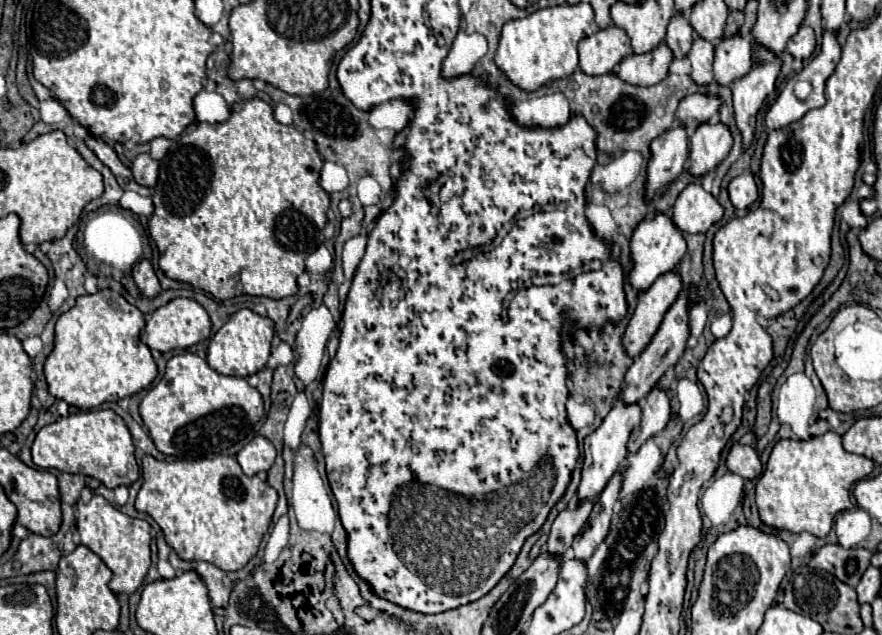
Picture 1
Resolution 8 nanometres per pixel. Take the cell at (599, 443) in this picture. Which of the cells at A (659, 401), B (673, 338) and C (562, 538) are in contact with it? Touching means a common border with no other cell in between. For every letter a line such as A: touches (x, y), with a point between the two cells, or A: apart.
A: touches (634, 428)
B: touches (624, 404)
C: touches (584, 501)

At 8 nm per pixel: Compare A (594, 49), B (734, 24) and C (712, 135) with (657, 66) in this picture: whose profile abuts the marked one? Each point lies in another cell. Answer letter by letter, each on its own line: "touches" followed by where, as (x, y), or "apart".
A: touches (621, 60)
B: apart
C: apart

